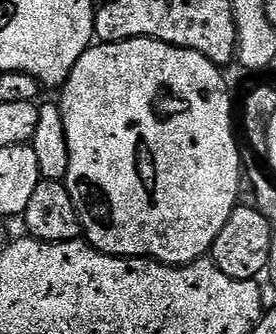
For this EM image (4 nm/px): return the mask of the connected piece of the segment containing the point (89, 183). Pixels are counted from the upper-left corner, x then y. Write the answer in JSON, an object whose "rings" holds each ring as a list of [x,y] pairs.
{"rings":[[[134,37],[130,41],[94,43],[76,63],[65,85],[61,86],[60,104],[64,119],[64,135],[68,135],[68,175],[64,182],[72,203],[80,215],[84,237],[89,244],[113,257],[149,257],[165,265],[187,265],[203,260],[220,235],[220,227],[228,223],[235,205],[239,204],[238,188],[243,188],[242,155],[234,138],[236,121],[230,118],[230,93],[226,90],[223,70],[195,49],[179,49],[151,37]]]}

